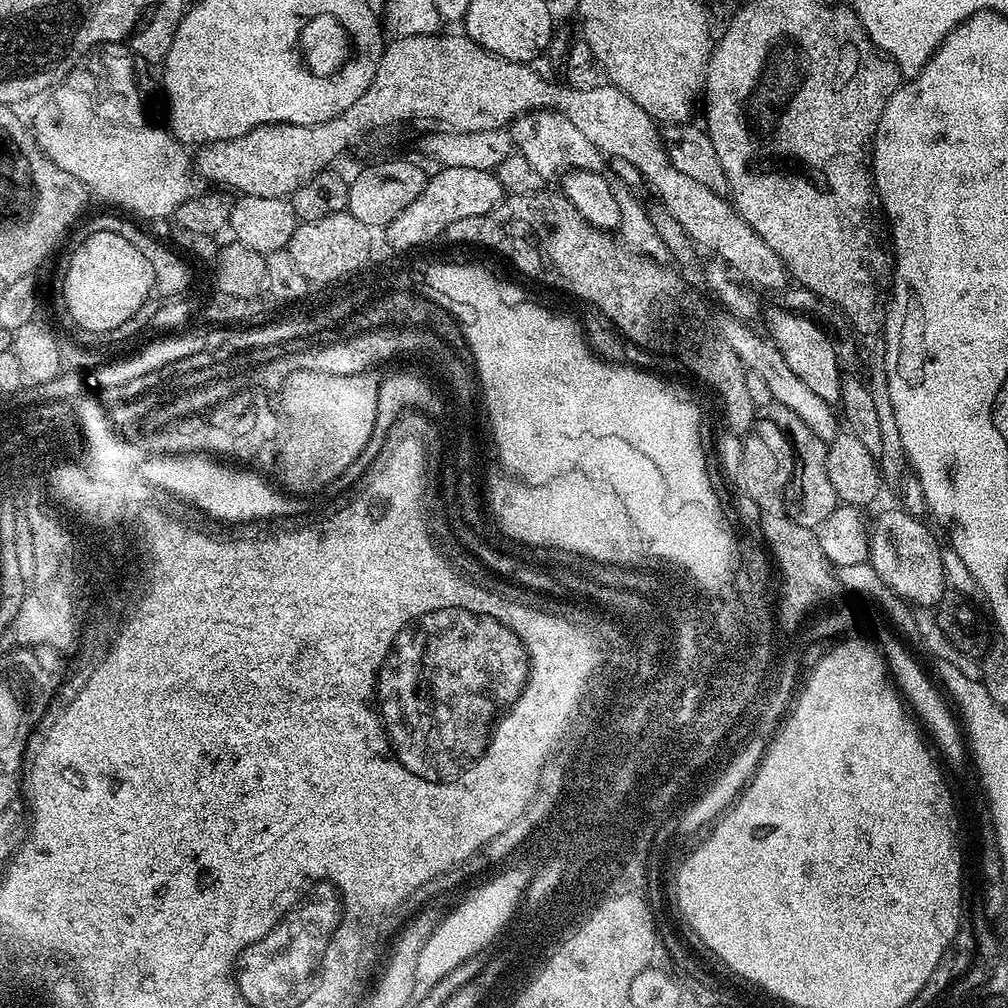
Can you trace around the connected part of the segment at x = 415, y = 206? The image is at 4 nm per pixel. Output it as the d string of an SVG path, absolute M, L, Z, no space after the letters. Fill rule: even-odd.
M465 166L441 167L438 171L440 172L433 171L429 175L428 185L424 187L422 194L418 194L418 198L414 198L414 202L410 202L410 206L406 206L406 210L402 210L402 214L398 214L398 218L402 218L402 224L416 224L418 240L423 243L424 238L432 240L432 234L434 232L438 234L438 230L442 230L442 226L446 226L446 222L450 226L450 220L459 222L462 218L474 218L494 210L506 195L504 188L498 182L495 171L467 169Z

